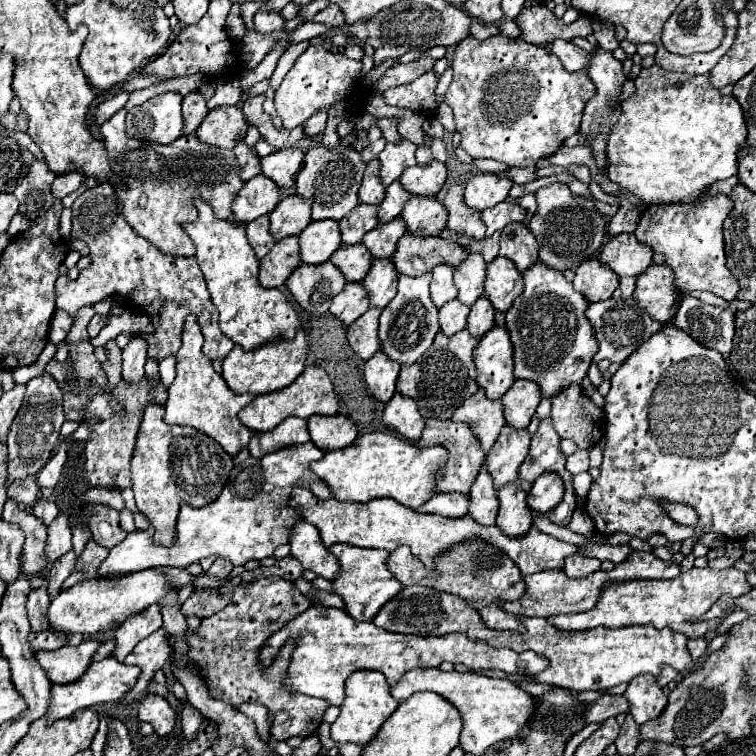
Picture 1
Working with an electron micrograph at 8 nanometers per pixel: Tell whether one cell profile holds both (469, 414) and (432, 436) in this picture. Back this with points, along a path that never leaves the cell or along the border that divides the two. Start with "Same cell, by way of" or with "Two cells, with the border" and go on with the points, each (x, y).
Two cells, with the border (452, 419), (454, 422), (468, 425), (474, 436), (481, 442), (481, 447), (486, 453)

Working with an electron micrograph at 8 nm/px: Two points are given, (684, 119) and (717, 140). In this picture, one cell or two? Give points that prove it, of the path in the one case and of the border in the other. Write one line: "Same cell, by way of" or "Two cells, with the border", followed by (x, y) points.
Same cell, by way of (696, 129), (715, 137)

